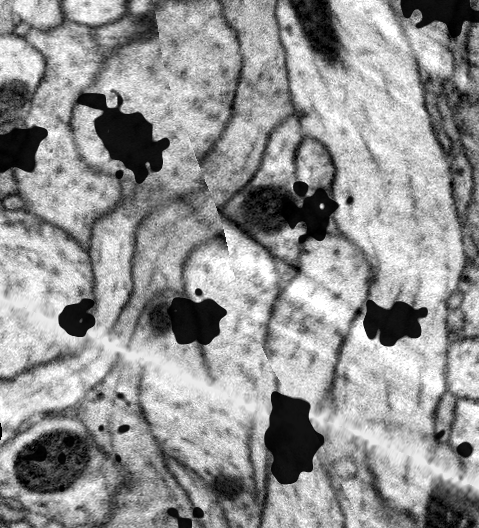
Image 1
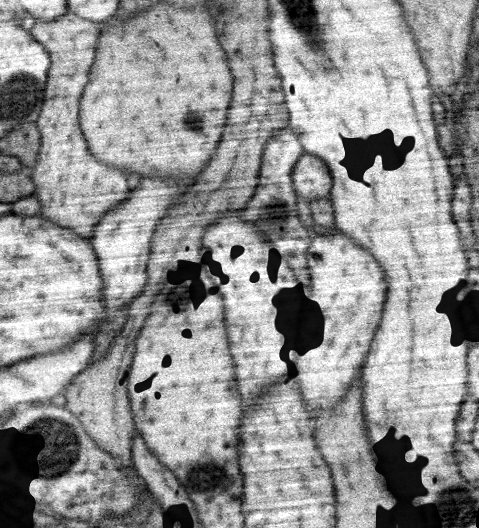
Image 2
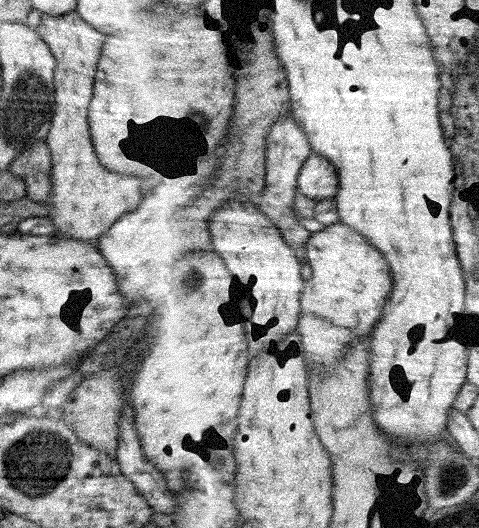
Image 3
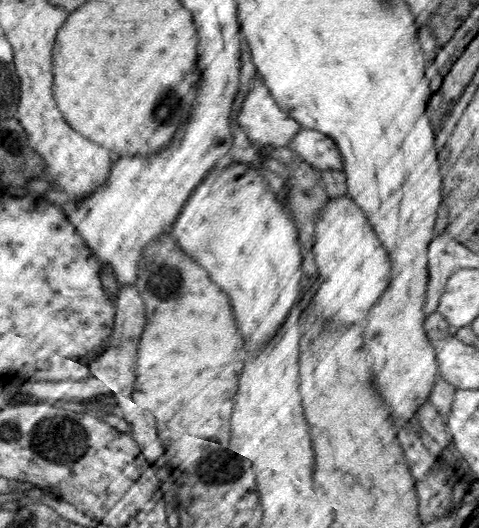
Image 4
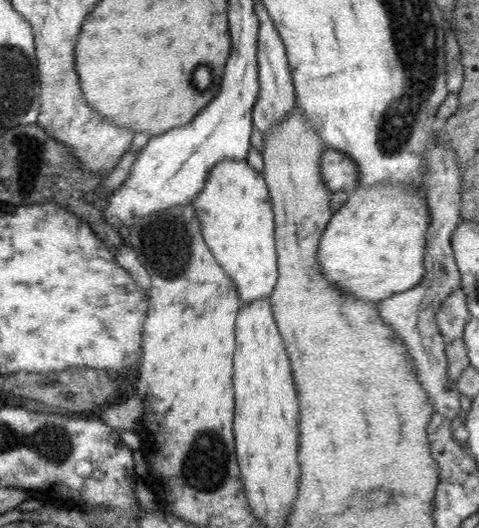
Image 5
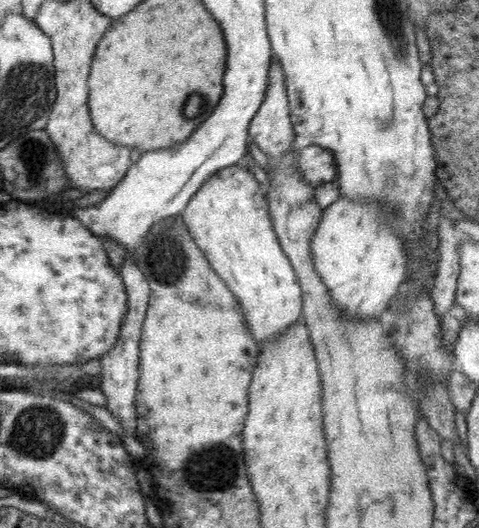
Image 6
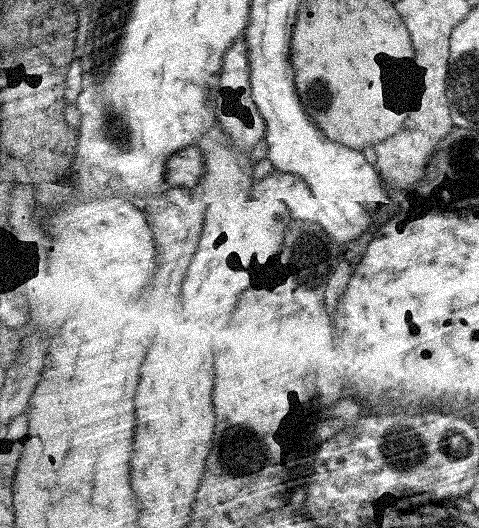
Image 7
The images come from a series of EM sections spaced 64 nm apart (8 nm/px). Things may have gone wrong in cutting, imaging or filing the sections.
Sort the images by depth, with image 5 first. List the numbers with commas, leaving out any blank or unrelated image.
5, 7, 6, 4, 3, 2, 1

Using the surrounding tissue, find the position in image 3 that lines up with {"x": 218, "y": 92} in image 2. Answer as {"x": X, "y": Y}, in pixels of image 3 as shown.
{"x": 223, "y": 97}

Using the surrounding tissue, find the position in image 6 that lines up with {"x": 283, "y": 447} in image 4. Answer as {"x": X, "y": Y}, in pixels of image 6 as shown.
{"x": 299, "y": 465}

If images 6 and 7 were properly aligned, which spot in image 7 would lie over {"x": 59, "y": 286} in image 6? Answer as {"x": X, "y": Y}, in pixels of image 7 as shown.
{"x": 401, "y": 304}

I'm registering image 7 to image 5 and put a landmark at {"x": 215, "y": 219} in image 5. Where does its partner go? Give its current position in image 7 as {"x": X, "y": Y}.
{"x": 268, "y": 224}

